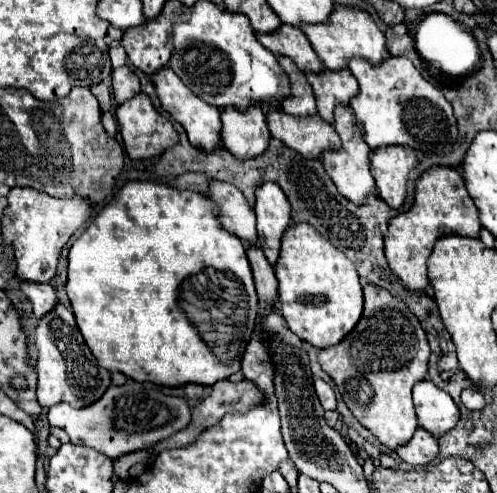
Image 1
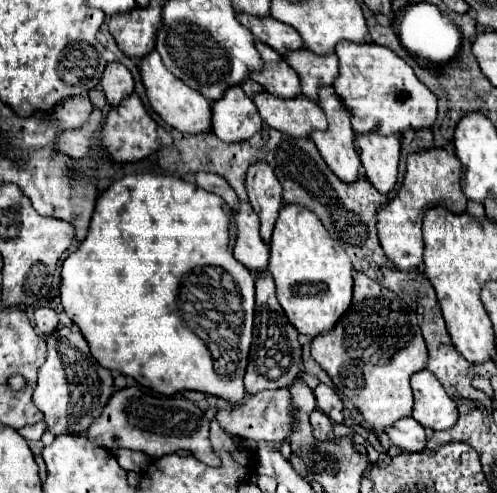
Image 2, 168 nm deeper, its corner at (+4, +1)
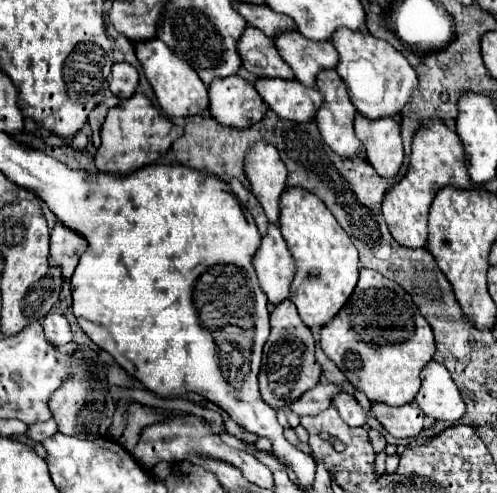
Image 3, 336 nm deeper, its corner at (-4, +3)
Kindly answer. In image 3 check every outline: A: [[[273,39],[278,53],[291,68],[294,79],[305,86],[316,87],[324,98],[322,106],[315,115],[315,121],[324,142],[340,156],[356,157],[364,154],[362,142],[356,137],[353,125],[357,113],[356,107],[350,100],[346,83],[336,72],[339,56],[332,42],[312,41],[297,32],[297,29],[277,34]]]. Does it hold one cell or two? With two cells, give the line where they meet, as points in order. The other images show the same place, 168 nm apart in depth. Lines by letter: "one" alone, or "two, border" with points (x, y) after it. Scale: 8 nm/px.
A: two, border (335, 69), (323, 69), (315, 77), (315, 86)

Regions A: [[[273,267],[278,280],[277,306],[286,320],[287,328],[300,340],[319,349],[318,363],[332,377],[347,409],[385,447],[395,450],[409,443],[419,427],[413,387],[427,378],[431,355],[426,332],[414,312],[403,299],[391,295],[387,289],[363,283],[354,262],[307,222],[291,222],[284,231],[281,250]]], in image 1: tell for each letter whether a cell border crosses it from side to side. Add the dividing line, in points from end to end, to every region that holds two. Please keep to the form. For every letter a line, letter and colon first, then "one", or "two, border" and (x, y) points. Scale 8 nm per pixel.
A: two, border (363, 283), (362, 310), (353, 328), (335, 344), (325, 346), (319, 350)

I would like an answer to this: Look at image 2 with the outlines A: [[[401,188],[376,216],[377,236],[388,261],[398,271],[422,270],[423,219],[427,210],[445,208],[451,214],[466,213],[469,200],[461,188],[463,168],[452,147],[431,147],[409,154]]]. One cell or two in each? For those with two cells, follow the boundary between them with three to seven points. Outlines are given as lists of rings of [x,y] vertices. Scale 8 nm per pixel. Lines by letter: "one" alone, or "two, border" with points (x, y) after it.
A: one

